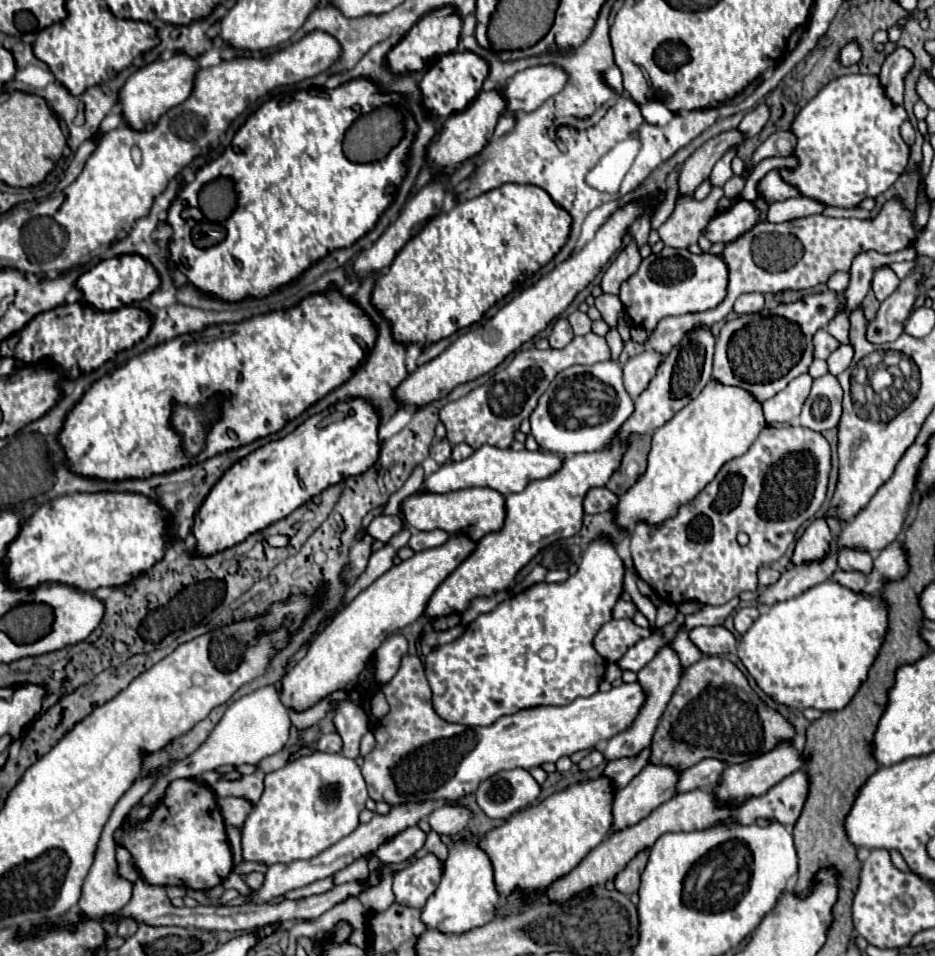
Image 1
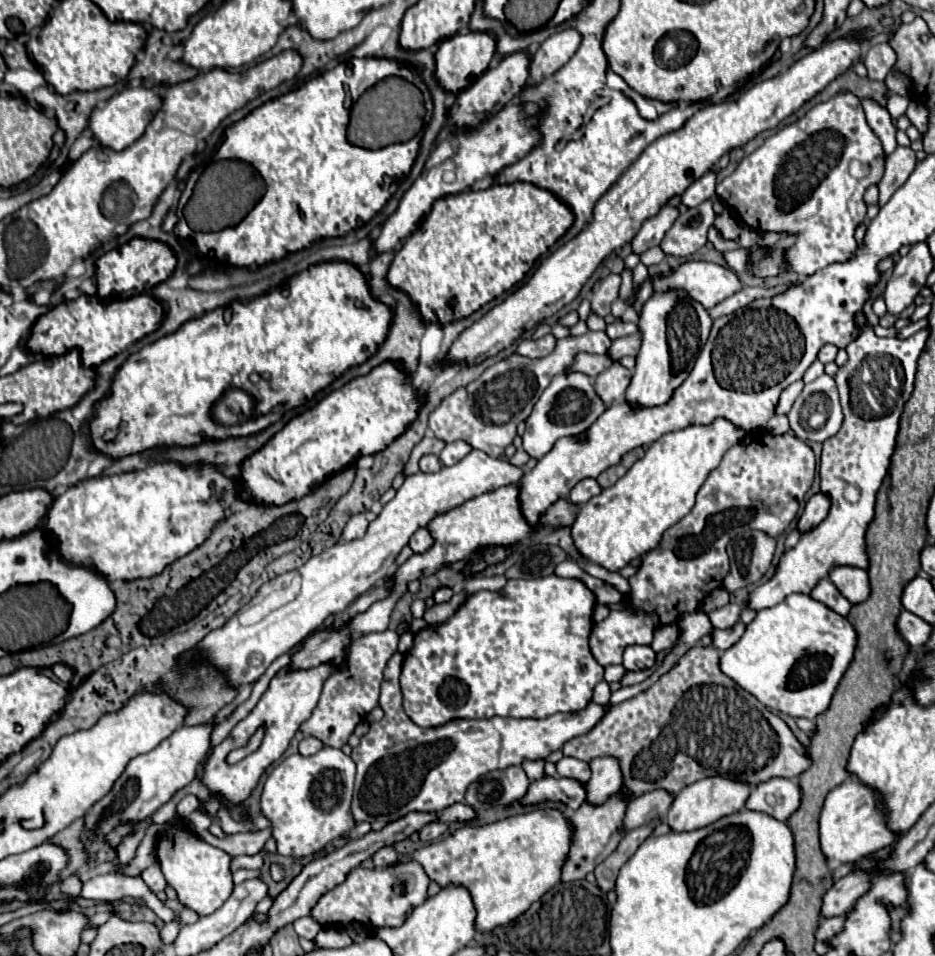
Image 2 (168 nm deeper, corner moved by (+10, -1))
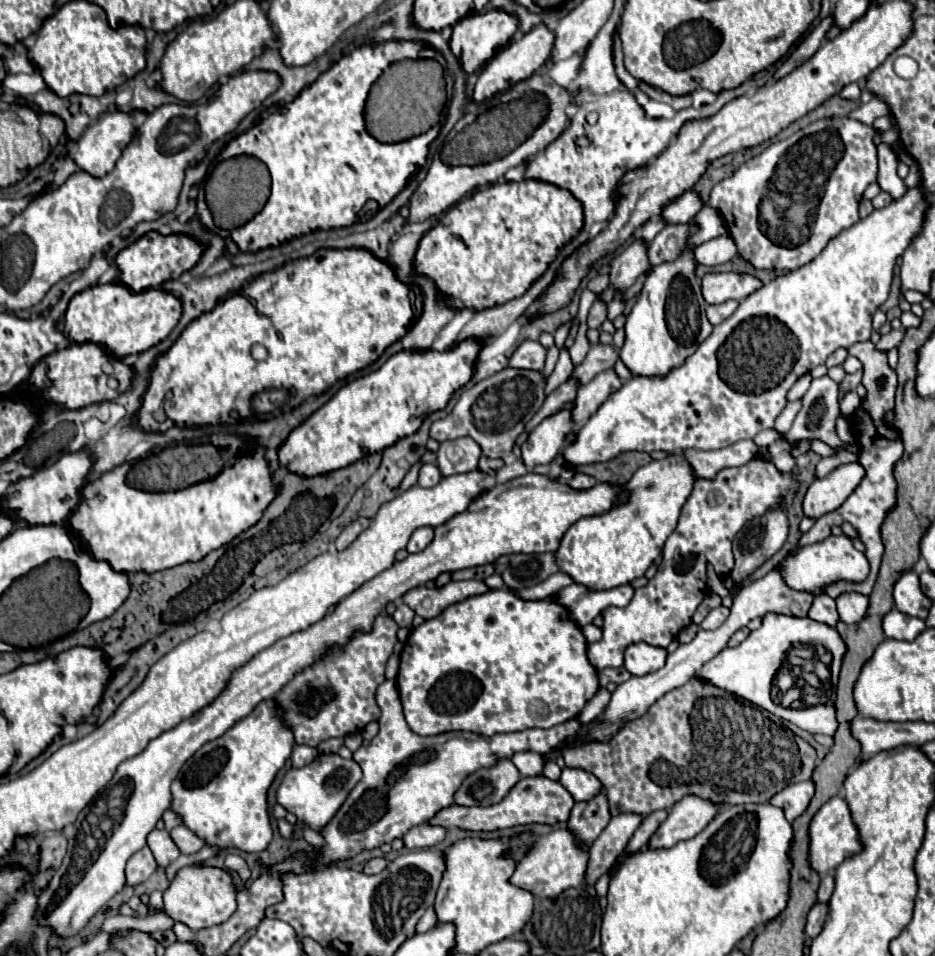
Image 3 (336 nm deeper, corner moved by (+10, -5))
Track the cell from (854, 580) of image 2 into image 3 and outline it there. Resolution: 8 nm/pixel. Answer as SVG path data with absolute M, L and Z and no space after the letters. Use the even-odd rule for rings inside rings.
M842 594L838 600L836 600L836 606L838 606L838 616L840 616L840 622L844 624L856 624L864 618L866 614L866 608L868 608L868 596L864 594Z

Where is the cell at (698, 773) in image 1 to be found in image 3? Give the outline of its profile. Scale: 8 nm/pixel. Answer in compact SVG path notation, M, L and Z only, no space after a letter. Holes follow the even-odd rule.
M618 814L602 830L602 836L590 846L588 868L584 874L584 884L594 886L600 876L604 876L616 862L616 858L626 850L628 840L640 826L642 816L638 814Z

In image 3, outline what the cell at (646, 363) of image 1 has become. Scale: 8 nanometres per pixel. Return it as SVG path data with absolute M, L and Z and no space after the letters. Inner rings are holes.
M606 370L606 372L600 372L598 376L594 376L594 380L590 384L584 384L578 388L578 394L574 398L574 406L570 412L572 420L578 426L582 426L612 392L620 390L620 386L622 386L622 382L614 370Z

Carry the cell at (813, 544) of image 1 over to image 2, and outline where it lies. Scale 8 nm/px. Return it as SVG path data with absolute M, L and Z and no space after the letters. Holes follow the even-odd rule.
M814 494L806 508L804 508L804 514L800 516L798 520L798 530L804 534L804 532L810 532L810 528L818 526L826 514L828 514L828 508L830 508L830 498L826 494Z

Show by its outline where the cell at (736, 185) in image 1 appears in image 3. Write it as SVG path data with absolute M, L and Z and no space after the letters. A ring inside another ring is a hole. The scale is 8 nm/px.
M678 224L678 226L666 226L662 228L654 242L648 242L648 260L650 264L662 264L668 260L676 260L684 246L686 246L686 238L688 234L694 232L694 228L690 224Z

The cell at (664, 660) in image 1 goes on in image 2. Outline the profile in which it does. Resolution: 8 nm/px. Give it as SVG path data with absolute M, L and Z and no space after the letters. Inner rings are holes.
M600 756L590 762L592 778L586 784L588 802L602 804L622 786L622 770L614 756Z

